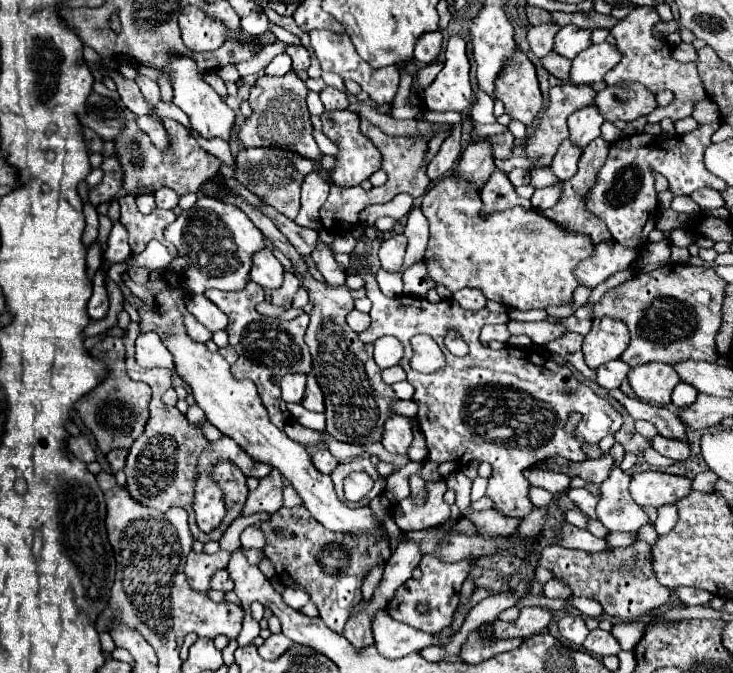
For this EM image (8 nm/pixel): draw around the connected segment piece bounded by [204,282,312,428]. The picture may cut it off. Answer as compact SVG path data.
M250 282L242 290L222 292L222 290L206 290L204 296L214 302L224 314L230 318L230 332L240 334L240 342L232 342L238 352L238 360L231 366L231 372L237 379L250 379L258 386L258 394L262 398L264 408L270 414L270 420L282 428L284 422L290 420L290 412L286 410L286 402L280 396L280 388L274 382L276 376L286 372L310 372L312 358L308 346L304 344L304 332L308 326L308 314L296 316L292 322L284 322L278 318L262 316L256 312L256 304L264 302L264 288Z

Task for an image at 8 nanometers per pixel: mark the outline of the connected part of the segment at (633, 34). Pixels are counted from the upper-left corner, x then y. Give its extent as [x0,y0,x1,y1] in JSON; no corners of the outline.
[604,6,706,122]

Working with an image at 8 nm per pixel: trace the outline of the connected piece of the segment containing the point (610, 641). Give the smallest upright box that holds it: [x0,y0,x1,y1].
[584,628,622,656]

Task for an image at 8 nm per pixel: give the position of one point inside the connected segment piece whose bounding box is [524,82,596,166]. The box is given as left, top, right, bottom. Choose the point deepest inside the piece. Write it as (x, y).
(564, 99)

